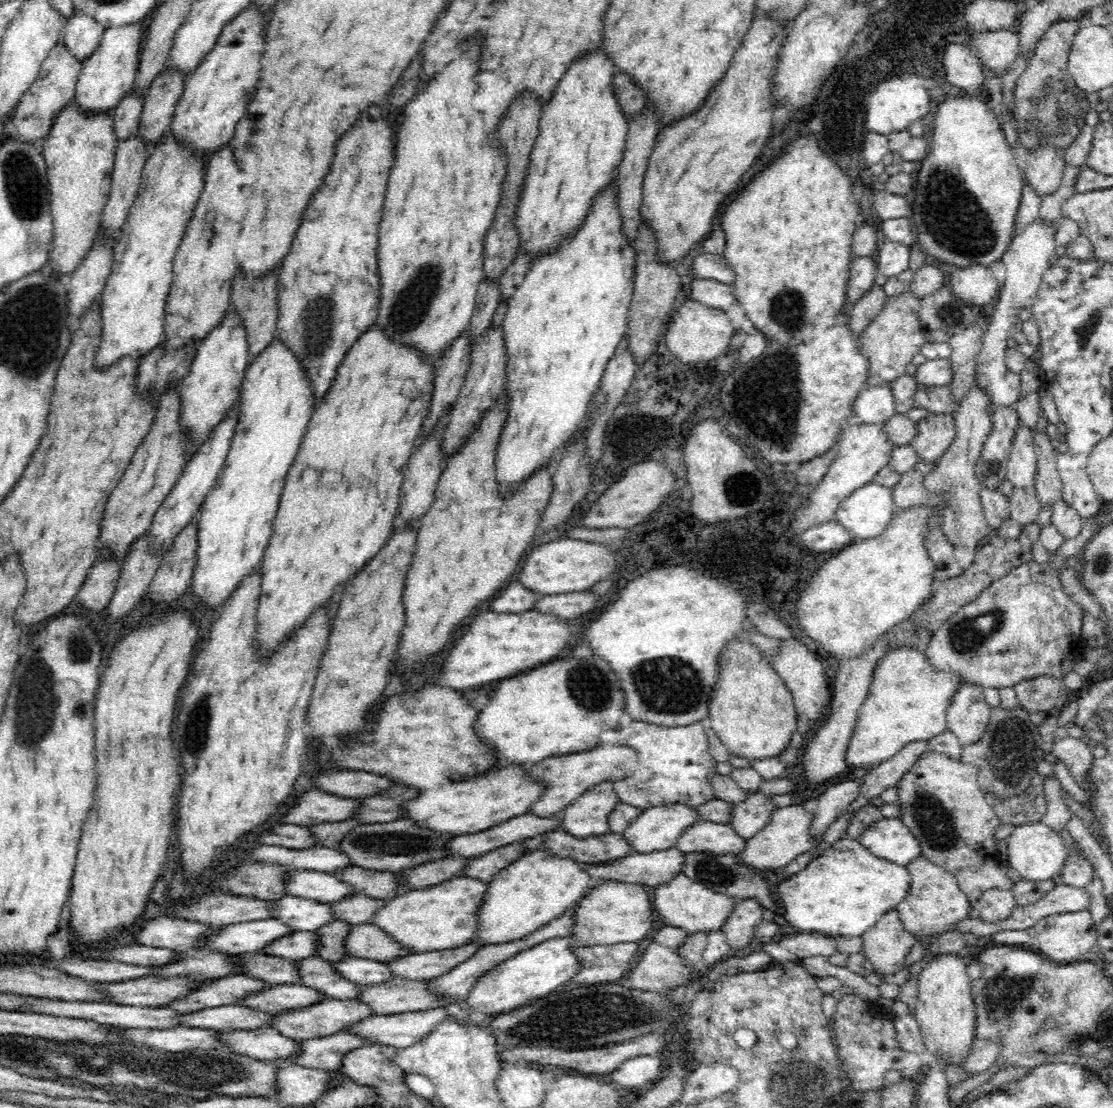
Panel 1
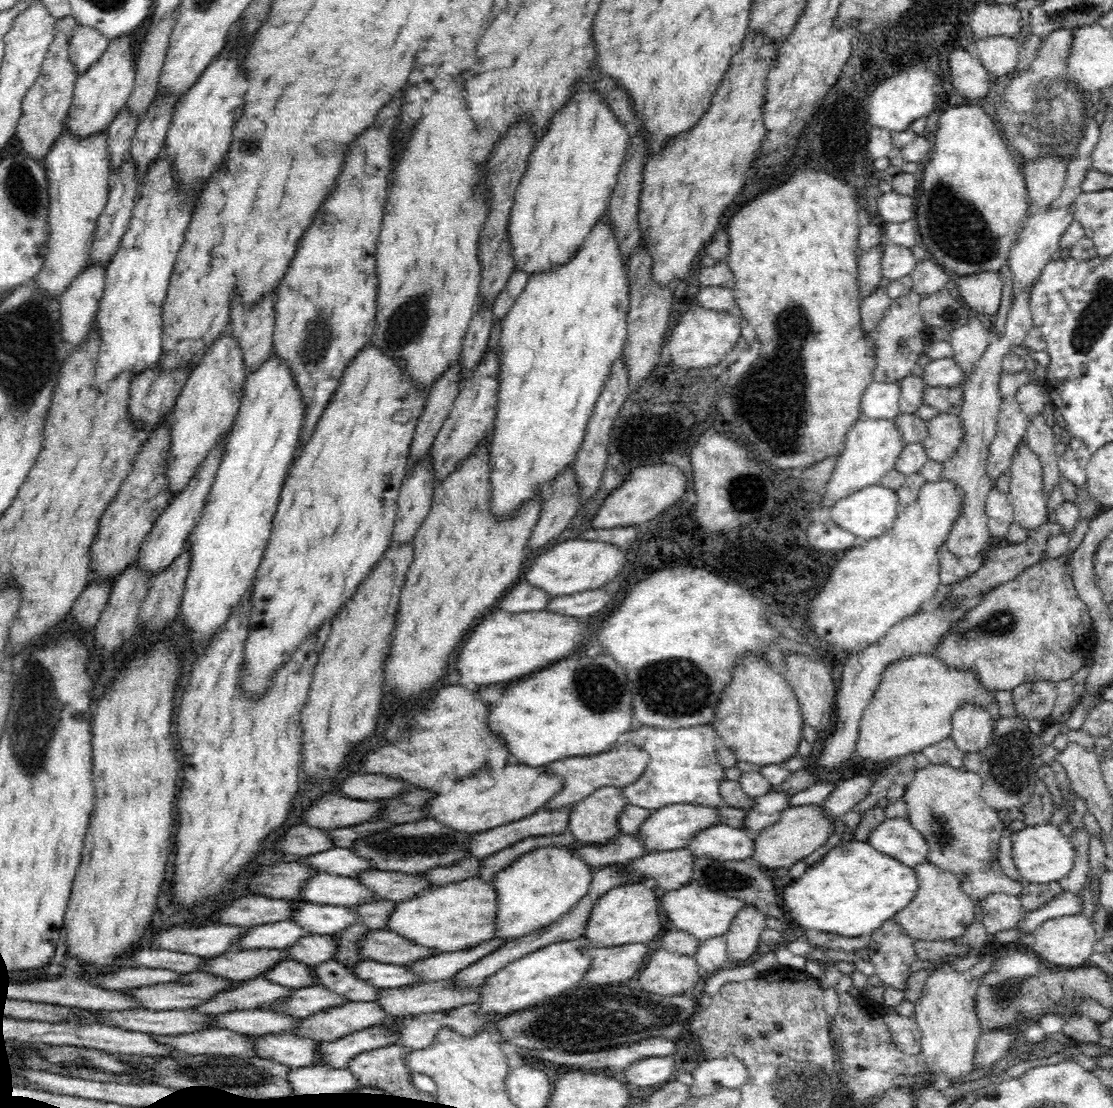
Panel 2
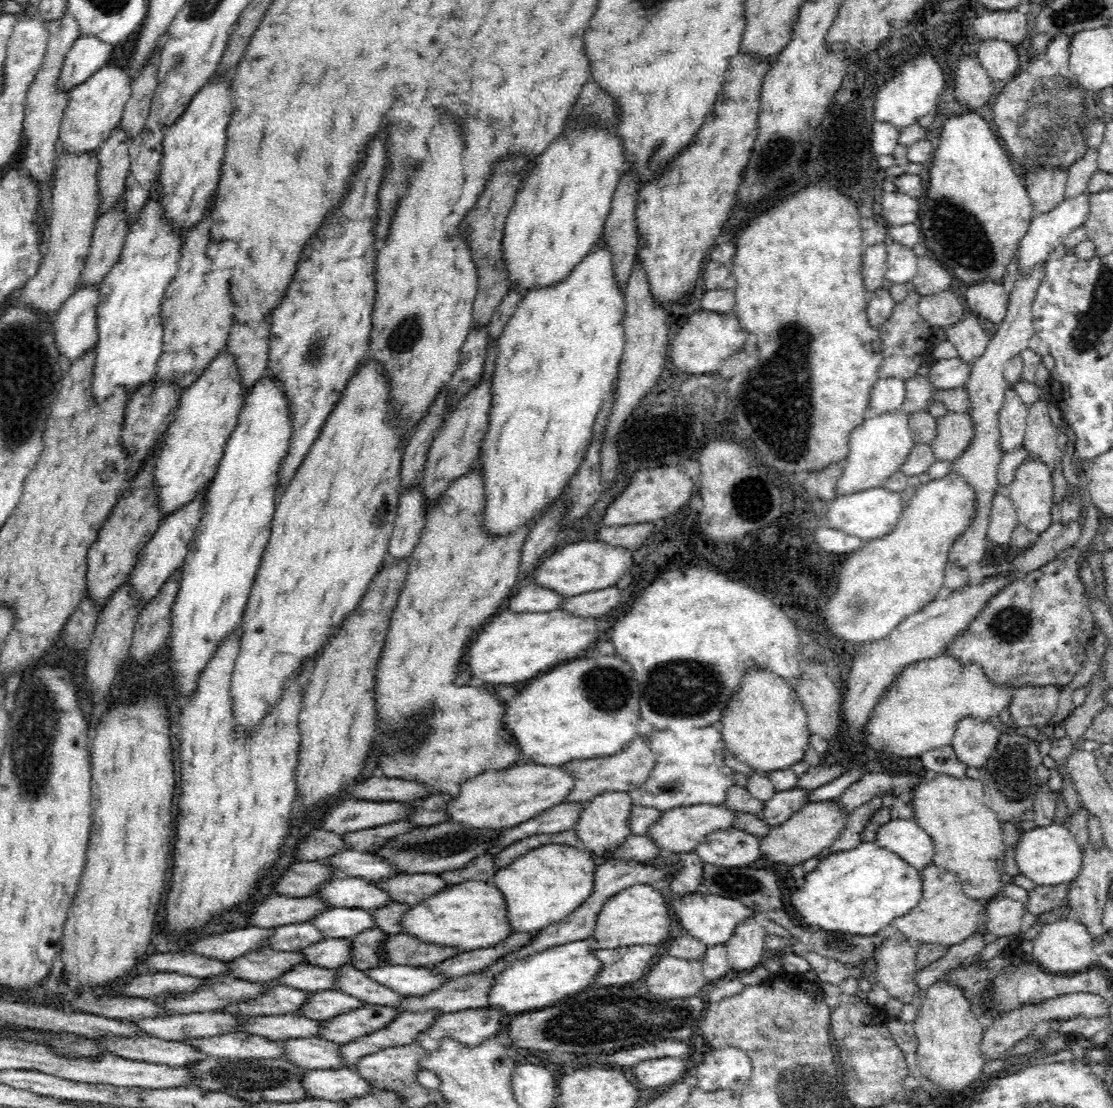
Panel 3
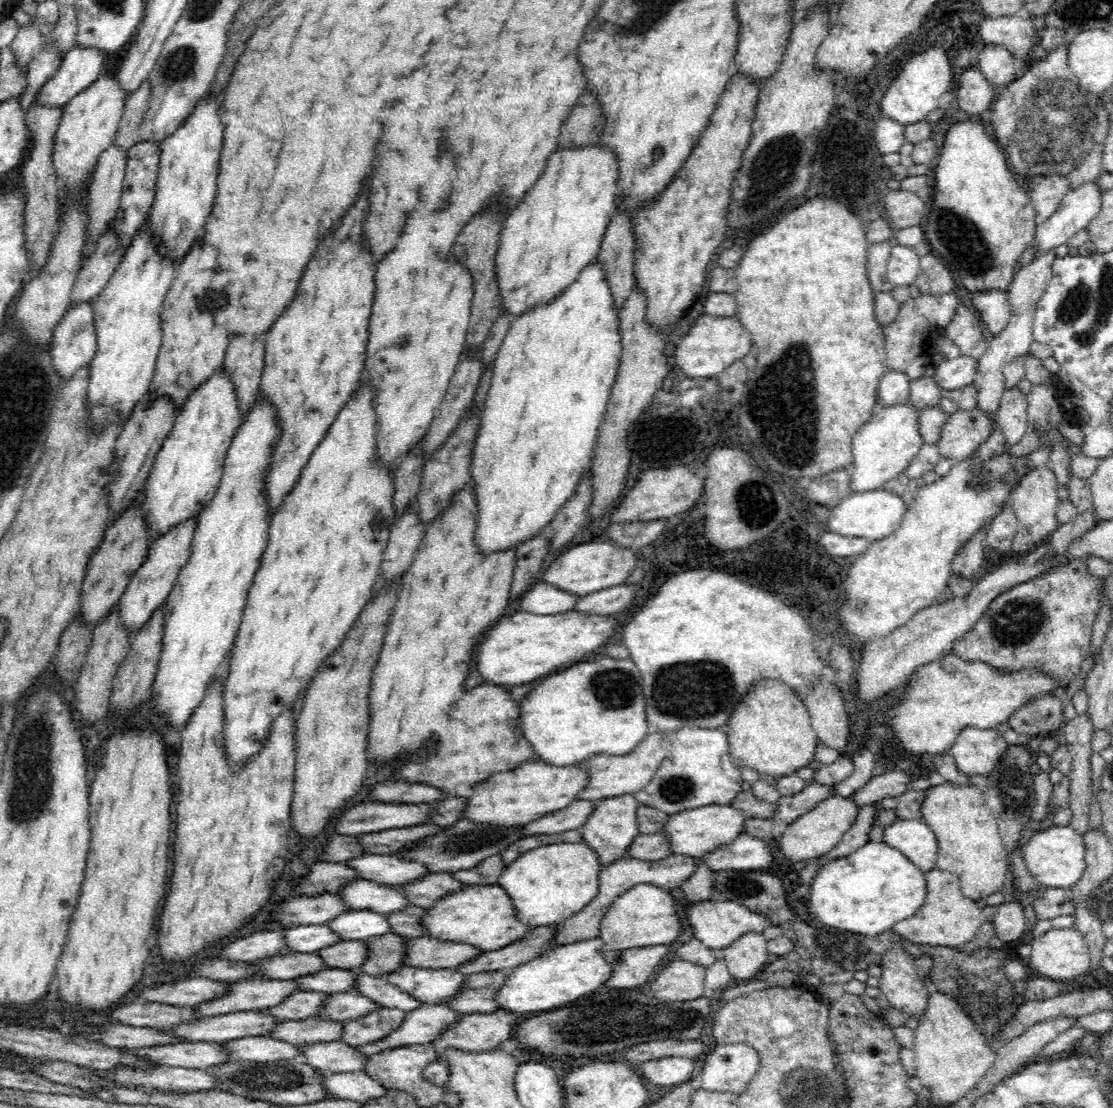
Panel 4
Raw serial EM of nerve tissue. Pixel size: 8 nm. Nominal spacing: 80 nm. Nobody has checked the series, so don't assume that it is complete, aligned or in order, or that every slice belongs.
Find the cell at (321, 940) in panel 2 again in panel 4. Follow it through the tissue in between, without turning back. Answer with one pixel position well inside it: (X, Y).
(348, 954)

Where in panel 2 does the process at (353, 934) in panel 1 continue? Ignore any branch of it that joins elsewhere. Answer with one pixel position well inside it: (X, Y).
(379, 945)

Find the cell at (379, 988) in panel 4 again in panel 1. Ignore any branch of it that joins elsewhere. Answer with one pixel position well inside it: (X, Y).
(318, 974)

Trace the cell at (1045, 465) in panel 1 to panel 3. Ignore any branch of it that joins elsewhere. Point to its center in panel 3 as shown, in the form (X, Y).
(1042, 440)

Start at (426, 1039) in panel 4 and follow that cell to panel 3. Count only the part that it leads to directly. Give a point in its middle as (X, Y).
(404, 1030)

